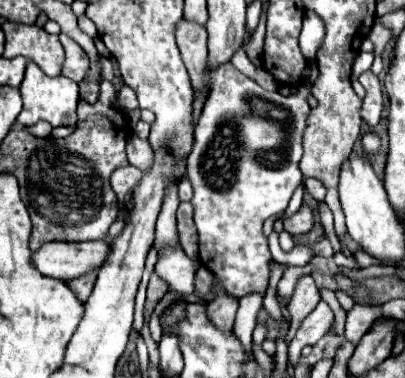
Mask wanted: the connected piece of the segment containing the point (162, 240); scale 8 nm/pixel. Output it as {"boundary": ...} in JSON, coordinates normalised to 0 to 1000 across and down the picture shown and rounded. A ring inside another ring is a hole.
{"boundary":[[[415,476],[410,497],[405,497],[405,534],[400,534],[400,556],[390,566],[385,582],[385,635],[380,651],[390,656],[390,693],[380,704],[380,725],[390,725],[410,751],[415,751],[415,772],[435,772],[444,783],[469,783],[479,772],[479,725],[489,714],[489,704],[454,672],[444,635],[440,635],[440,603],[435,603],[435,550],[440,550],[444,529],[440,529],[440,476]]]}

